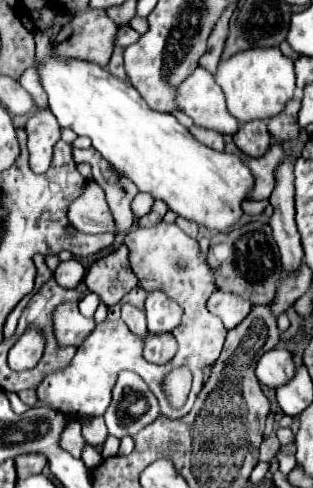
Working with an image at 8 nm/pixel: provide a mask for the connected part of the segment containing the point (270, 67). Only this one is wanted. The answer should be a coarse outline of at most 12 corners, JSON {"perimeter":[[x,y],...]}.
{"perimeter":[[278,47],[222,59],[216,83],[240,123],[268,121],[296,91]]}

